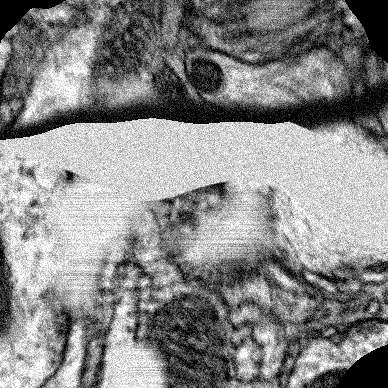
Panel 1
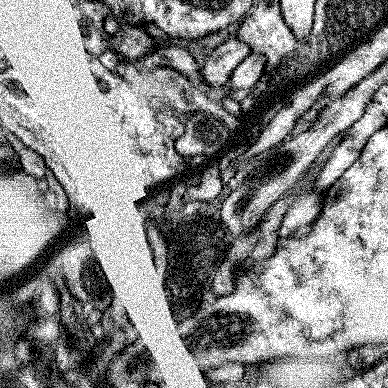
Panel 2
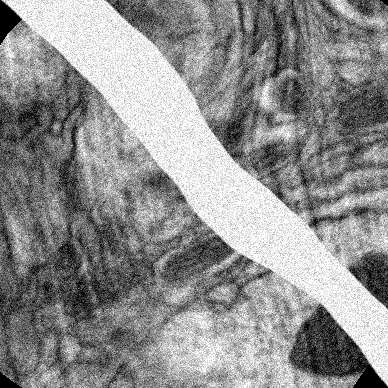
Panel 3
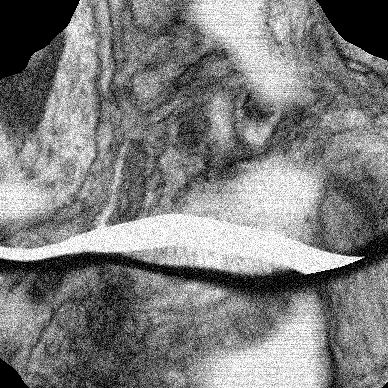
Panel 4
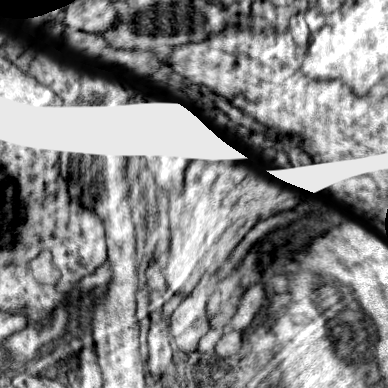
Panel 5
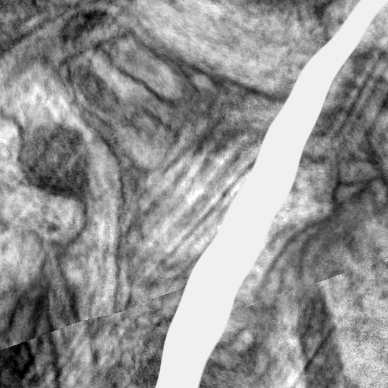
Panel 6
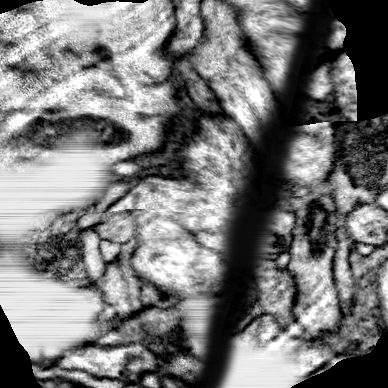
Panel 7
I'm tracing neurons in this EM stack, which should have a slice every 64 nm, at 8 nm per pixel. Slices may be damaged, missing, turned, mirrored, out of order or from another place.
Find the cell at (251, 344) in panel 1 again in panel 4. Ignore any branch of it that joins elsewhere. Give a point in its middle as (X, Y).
(280, 23)

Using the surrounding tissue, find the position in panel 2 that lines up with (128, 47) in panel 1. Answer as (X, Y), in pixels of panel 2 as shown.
(207, 335)

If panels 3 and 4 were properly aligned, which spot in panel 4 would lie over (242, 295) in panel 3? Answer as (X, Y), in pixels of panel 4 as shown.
(85, 176)

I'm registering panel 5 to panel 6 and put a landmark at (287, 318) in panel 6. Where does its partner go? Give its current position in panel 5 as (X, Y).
(283, 289)

